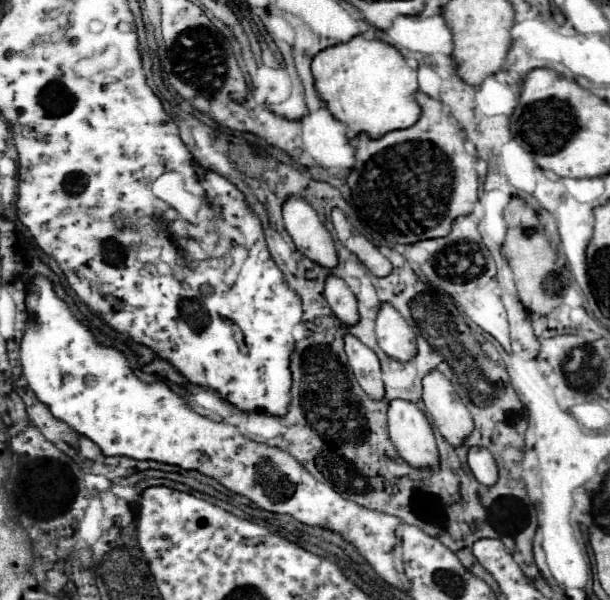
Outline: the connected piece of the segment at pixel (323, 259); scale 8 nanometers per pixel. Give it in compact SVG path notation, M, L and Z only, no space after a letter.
M293 196L283 202L283 222L299 252L325 268L337 266L331 234L305 198Z

